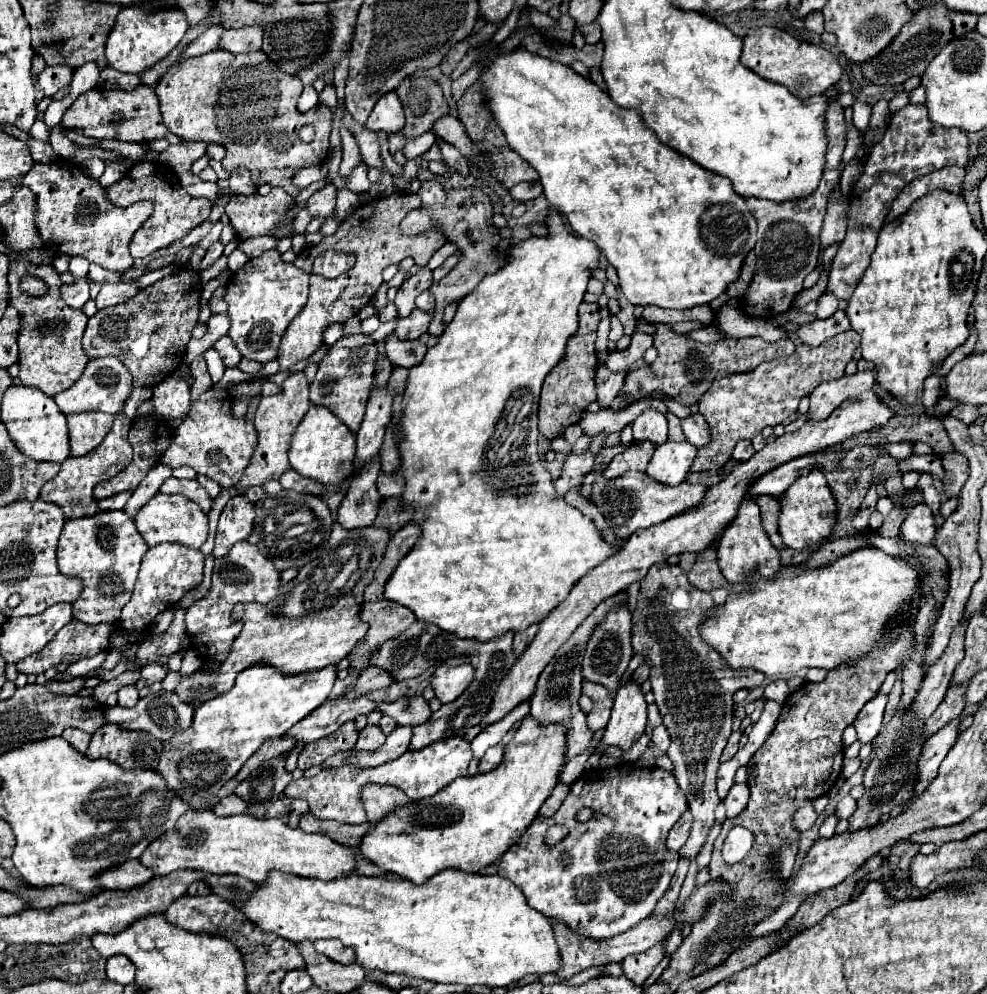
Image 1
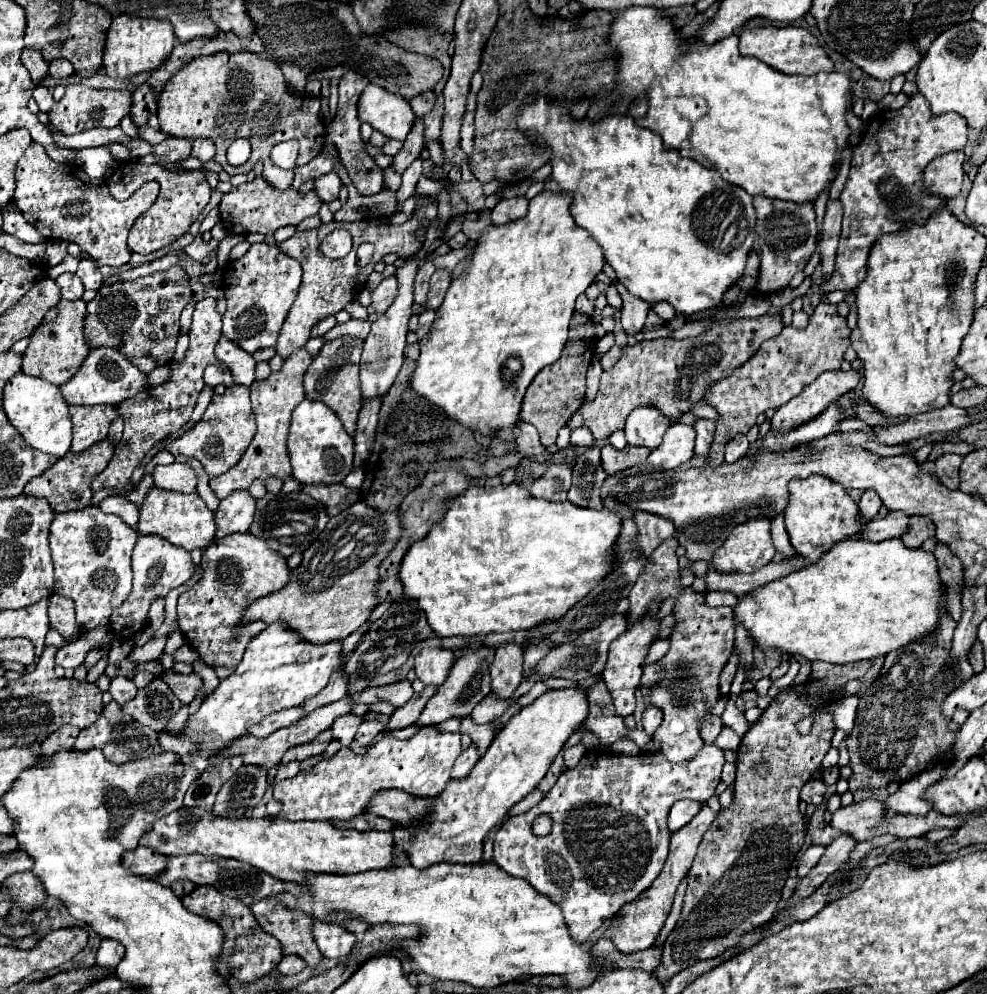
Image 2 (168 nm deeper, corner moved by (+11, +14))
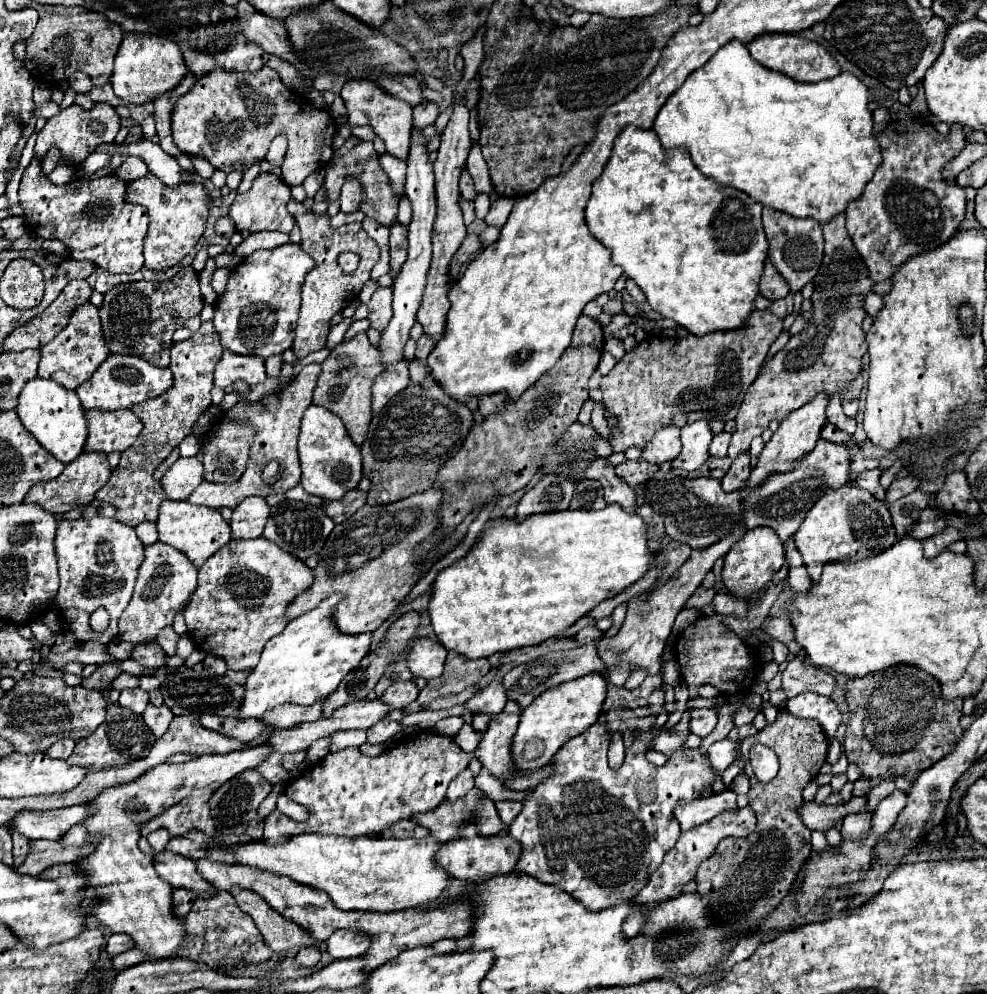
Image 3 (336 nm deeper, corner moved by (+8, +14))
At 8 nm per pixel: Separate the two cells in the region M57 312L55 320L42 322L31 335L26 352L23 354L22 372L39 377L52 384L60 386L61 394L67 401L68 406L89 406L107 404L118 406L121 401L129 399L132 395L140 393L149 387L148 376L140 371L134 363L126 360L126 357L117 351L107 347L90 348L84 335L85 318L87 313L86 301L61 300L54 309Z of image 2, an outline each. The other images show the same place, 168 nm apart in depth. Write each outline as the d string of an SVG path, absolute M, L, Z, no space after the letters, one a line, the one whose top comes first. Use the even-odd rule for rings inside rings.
M82 298L61 300L54 311L58 315L55 320L42 322L31 335L30 345L23 354L22 372L64 386L72 380L91 351L84 335L87 304Z
M107 347L91 348L84 364L74 374L71 381L62 386L61 394L68 406L89 406L107 404L118 406L121 401L129 399L132 395L140 393L149 387L148 376L140 371L134 363L126 360L126 357L117 351Z

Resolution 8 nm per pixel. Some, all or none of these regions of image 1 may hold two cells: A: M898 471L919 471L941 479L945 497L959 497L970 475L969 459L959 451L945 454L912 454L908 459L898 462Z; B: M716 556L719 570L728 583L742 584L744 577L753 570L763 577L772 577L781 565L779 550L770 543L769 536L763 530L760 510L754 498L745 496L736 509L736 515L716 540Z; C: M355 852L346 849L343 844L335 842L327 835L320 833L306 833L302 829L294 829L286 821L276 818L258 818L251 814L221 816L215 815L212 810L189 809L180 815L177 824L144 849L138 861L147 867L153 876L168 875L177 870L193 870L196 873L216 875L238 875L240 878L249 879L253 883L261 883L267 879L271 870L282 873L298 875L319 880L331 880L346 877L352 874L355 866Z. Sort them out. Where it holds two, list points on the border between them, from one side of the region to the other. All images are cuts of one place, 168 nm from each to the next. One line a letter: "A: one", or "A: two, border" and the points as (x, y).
A: two, border (940, 455), (940, 461), (945, 474), (942, 481)
B: one
C: one

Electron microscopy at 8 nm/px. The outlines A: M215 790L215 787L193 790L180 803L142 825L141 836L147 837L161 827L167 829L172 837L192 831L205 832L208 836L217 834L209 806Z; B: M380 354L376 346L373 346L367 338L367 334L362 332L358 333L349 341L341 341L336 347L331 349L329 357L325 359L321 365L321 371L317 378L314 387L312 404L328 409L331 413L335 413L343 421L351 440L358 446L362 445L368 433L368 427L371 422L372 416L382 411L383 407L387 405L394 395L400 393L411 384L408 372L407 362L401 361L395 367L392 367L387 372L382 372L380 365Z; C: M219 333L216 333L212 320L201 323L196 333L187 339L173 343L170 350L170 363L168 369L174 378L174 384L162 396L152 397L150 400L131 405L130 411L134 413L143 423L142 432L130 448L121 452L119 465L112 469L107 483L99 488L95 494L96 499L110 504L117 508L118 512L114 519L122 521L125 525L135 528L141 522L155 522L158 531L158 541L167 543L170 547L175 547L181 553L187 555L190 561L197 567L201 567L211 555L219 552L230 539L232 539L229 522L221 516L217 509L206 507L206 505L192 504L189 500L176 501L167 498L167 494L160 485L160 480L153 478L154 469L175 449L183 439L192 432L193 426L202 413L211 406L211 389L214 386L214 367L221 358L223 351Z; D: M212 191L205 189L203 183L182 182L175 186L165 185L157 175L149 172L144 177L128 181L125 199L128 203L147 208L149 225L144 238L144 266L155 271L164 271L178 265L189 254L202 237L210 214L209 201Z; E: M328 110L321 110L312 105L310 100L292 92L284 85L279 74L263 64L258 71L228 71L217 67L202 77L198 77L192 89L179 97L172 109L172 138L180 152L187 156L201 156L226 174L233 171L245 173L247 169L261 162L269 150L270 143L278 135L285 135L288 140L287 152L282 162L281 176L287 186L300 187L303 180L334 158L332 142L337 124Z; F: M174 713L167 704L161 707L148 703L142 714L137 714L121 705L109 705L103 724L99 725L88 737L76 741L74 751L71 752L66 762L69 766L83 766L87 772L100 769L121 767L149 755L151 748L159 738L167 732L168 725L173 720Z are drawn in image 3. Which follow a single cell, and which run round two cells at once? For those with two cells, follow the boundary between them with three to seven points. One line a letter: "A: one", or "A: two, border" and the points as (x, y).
A: one
B: two, border (382, 373), (371, 385), (371, 412), (373, 414)
C: two, border (167, 498), (158, 506), (156, 519), (153, 521)
D: one
E: one
F: two, border (142, 714), (142, 721), (155, 738)

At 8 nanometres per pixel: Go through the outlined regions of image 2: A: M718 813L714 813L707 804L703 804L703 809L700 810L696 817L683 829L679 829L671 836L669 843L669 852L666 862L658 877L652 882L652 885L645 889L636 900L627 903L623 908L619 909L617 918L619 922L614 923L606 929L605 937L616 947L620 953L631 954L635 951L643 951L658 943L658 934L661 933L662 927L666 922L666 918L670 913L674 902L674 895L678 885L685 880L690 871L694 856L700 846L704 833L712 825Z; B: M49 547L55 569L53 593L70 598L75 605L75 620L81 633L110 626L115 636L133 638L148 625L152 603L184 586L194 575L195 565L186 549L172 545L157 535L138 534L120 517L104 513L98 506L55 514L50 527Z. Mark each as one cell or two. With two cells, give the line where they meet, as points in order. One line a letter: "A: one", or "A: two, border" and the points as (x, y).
A: one
B: two, border (139, 534), (130, 558), (132, 586), (128, 596), (111, 613), (109, 625)

